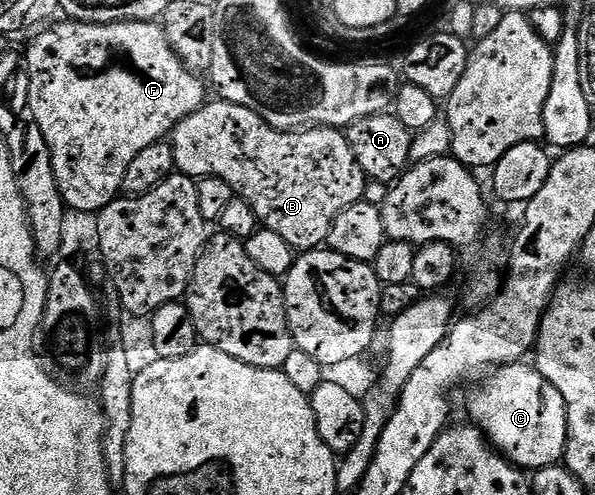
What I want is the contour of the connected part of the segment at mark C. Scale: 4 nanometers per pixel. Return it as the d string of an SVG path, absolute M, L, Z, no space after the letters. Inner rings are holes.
M529 362L497 368L466 399L469 422L486 436L489 446L509 463L533 473L563 462L568 413L564 397Z

